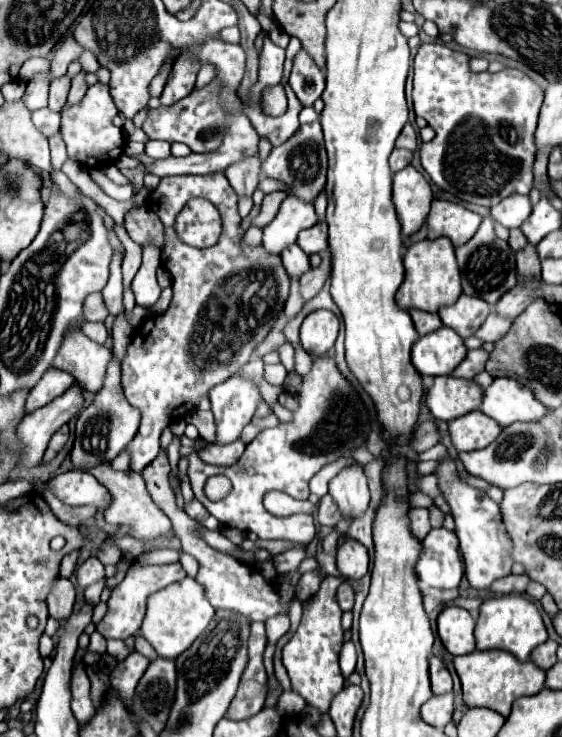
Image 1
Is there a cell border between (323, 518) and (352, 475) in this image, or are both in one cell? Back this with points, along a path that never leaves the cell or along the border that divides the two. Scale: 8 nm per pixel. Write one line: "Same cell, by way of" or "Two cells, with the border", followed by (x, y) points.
Two cells, with the border (328, 494), (330, 494), (335, 499), (335, 502), (338, 504), (338, 507), (340, 508), (343, 517)

